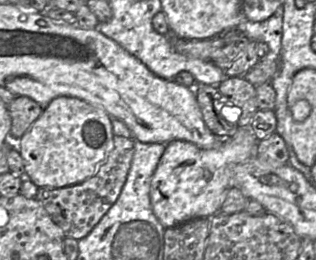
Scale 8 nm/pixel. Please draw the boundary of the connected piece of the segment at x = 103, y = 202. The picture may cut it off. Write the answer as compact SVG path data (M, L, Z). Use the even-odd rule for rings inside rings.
M114 135L113 148L94 176L76 185L38 189L35 199L61 228L65 237L80 240L87 236L116 202L131 166L134 144L133 138Z

